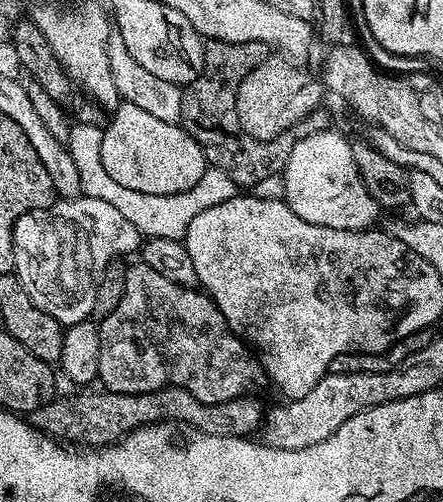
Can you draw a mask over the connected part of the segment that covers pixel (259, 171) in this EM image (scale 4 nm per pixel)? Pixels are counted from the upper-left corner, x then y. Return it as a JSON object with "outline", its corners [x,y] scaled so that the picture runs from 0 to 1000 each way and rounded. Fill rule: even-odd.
{"outline":[[[470,82],[458,96],[458,133],[445,159],[413,179],[404,233],[413,257],[445,279],[445,287],[454,287],[470,325],[499,335],[499,343],[508,343],[508,351],[542,375],[573,375],[589,367],[589,359],[607,359],[607,351],[637,349],[668,277],[664,265],[650,263],[591,283],[562,271],[562,263],[544,255],[544,239],[535,239],[535,175],[544,159],[553,159],[553,151],[605,114],[607,94],[596,84]]]}

